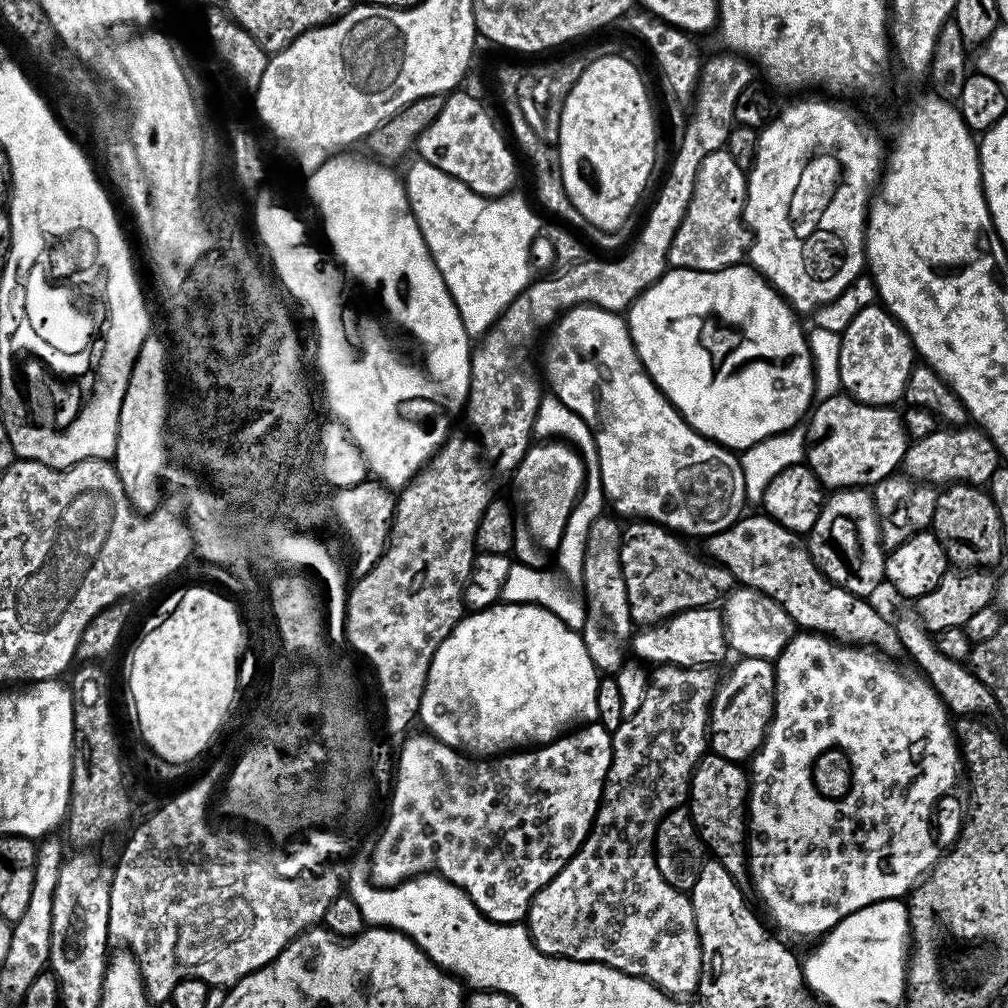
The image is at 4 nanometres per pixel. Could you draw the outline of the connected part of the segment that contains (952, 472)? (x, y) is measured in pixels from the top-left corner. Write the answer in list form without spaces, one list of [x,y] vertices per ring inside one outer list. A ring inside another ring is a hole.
[[[944,426],[929,433],[928,436],[913,439],[904,456],[903,467],[907,475],[933,486],[948,486],[953,482],[977,486],[987,485],[987,480],[991,481],[995,477],[996,469],[1002,464],[1002,457],[995,442],[979,426],[956,427],[960,426]]]

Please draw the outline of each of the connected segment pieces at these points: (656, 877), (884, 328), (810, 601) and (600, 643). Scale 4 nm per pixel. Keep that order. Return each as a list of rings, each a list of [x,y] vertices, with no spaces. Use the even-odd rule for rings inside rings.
[[[660,666],[655,669],[652,682],[645,687],[644,700],[638,706],[635,713],[629,715],[624,723],[619,724],[612,732],[612,766],[608,771],[608,780],[604,784],[604,798],[600,801],[600,809],[596,812],[596,823],[592,825],[590,839],[587,841],[586,850],[581,850],[569,860],[566,867],[562,869],[553,880],[548,883],[540,893],[532,899],[532,904],[528,908],[526,917],[526,931],[532,938],[533,944],[542,954],[547,956],[562,956],[566,960],[585,960],[595,964],[605,964],[619,972],[625,972],[631,976],[641,976],[643,980],[648,980],[656,988],[661,988],[673,998],[685,998],[697,991],[700,986],[700,971],[702,970],[702,943],[701,929],[696,926],[694,918],[694,906],[691,895],[687,892],[679,892],[662,874],[656,865],[656,854],[654,851],[654,841],[656,838],[656,826],[666,813],[674,808],[681,807],[682,801],[687,797],[688,786],[692,779],[692,772],[696,769],[702,757],[706,754],[706,749],[710,744],[710,705],[714,695],[714,689],[718,684],[718,676],[715,676],[711,667],[703,668],[678,668],[675,666]],[[568,897],[567,912],[562,907],[562,901]]]
[[[868,304],[865,308],[858,309],[853,314],[852,321],[842,328],[840,387],[861,404],[892,406],[897,403],[895,400],[905,399],[908,379],[918,356],[913,349],[911,336],[899,320],[887,307],[876,304]]]
[[[745,514],[734,526],[709,536],[706,540],[707,555],[717,564],[721,564],[734,577],[737,585],[758,590],[764,596],[778,602],[782,606],[782,610],[786,610],[786,614],[790,614],[792,623],[797,629],[827,634],[841,642],[851,642],[856,646],[871,646],[884,654],[901,651],[900,639],[891,619],[887,620],[886,617],[880,616],[879,610],[874,605],[868,604],[872,602],[865,597],[847,592],[842,586],[838,586],[834,581],[828,579],[814,563],[805,541],[797,533],[782,526],[767,514],[759,515]]]
[[[602,514],[590,526],[588,545],[584,548],[584,567],[582,569],[582,600],[586,605],[582,635],[584,645],[597,670],[612,674],[626,656],[626,641],[633,635],[634,625],[626,582],[622,578],[620,565],[620,541],[622,524],[609,514]],[[625,639],[625,640],[624,640]]]

